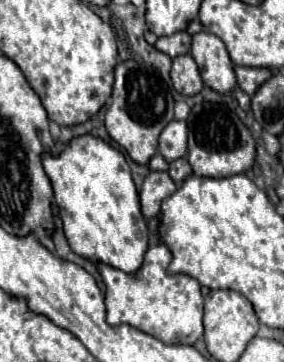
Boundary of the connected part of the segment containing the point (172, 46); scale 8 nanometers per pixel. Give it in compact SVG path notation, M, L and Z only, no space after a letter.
M176 32L172 36L164 36L164 38L158 38L158 42L154 44L160 52L168 54L170 58L176 58L180 54L186 54L190 50L190 44L192 44L192 36L188 32Z

